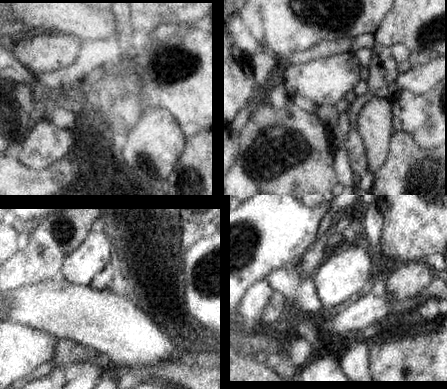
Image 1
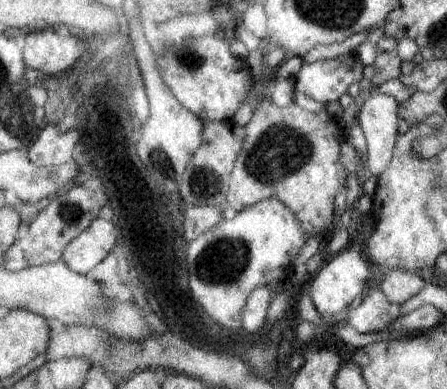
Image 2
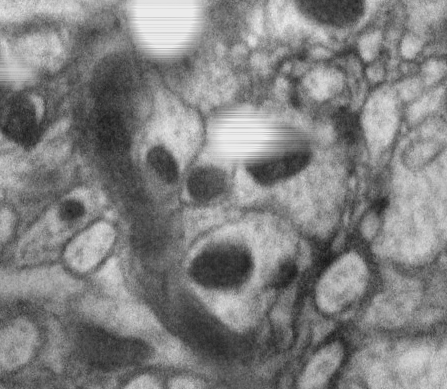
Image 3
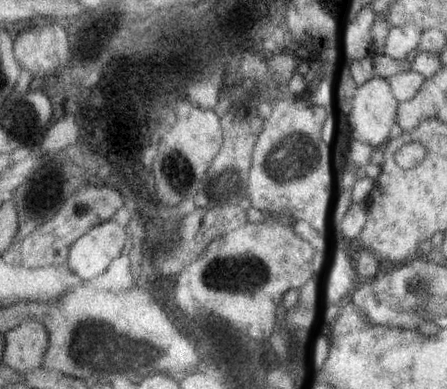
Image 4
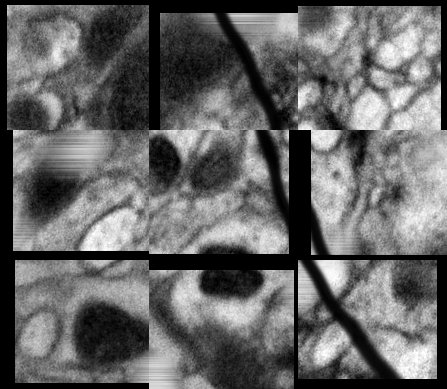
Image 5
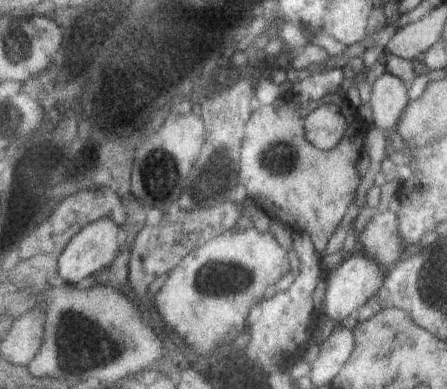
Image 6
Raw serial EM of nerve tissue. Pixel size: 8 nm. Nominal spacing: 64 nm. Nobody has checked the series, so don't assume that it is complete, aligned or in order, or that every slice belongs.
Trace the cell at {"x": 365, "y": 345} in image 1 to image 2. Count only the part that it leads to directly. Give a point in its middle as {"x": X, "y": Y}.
{"x": 349, "y": 380}

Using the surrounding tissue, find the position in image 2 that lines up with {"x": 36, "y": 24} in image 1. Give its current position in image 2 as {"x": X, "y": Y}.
{"x": 48, "y": 21}

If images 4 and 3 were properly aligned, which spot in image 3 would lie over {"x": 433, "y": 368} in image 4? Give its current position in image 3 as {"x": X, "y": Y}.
{"x": 446, "y": 370}

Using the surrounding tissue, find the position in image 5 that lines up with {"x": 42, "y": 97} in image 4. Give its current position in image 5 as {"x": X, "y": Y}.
{"x": 56, "y": 95}

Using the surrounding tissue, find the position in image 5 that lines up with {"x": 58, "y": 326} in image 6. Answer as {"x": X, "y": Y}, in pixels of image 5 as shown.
{"x": 78, "y": 317}

